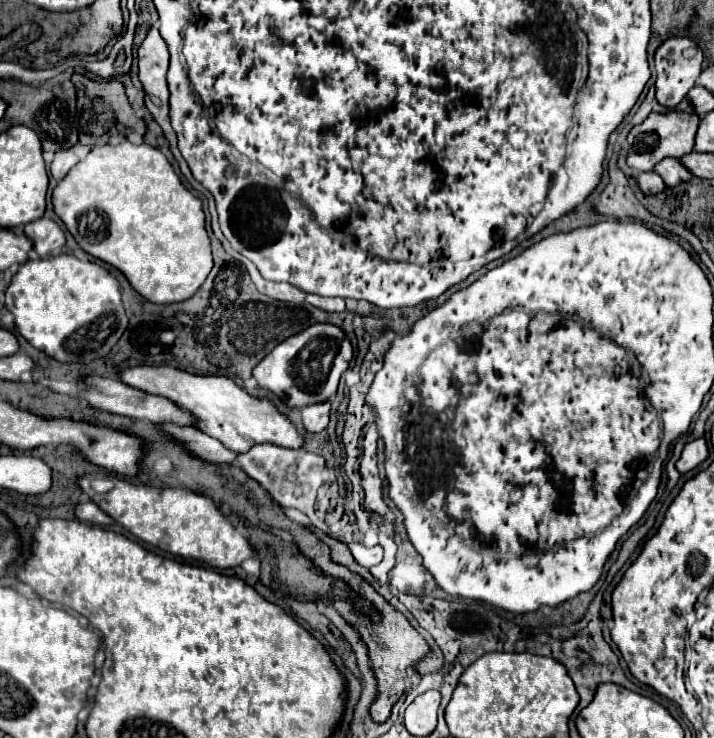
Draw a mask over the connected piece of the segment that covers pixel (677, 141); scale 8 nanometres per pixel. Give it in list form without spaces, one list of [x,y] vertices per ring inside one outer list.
[[[668,110],[664,114],[650,114],[642,124],[634,126],[628,134],[628,138],[634,138],[634,148],[630,150],[626,162],[632,170],[638,172],[650,172],[660,160],[672,156],[680,158],[694,150],[694,134],[698,128],[698,116],[694,112],[678,112]]]

